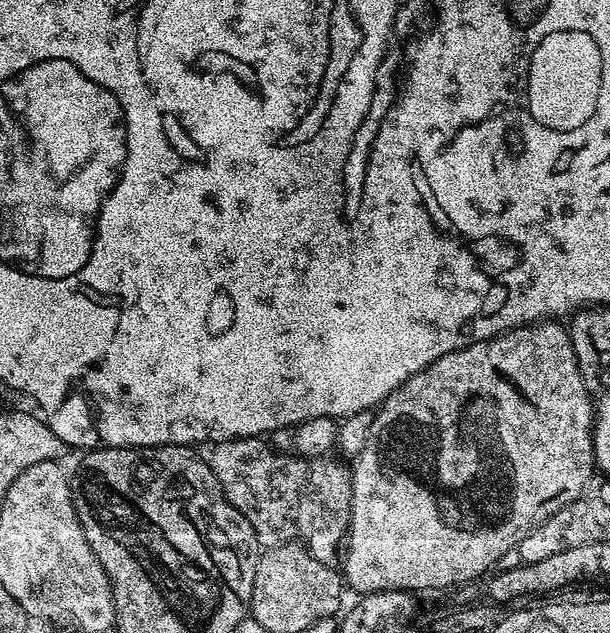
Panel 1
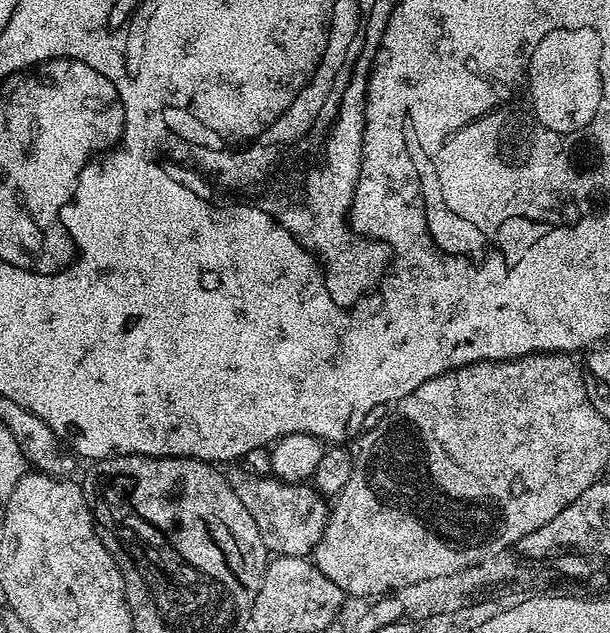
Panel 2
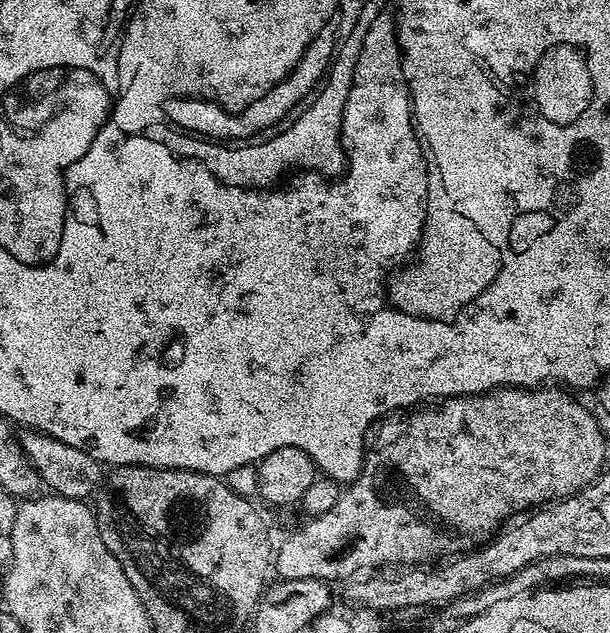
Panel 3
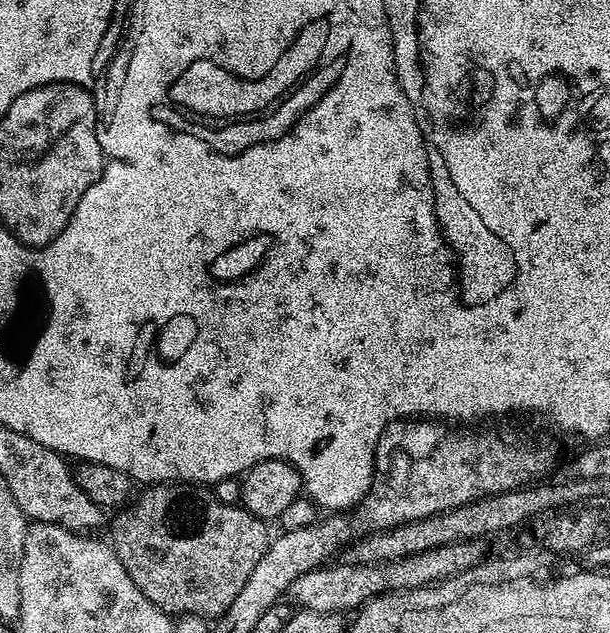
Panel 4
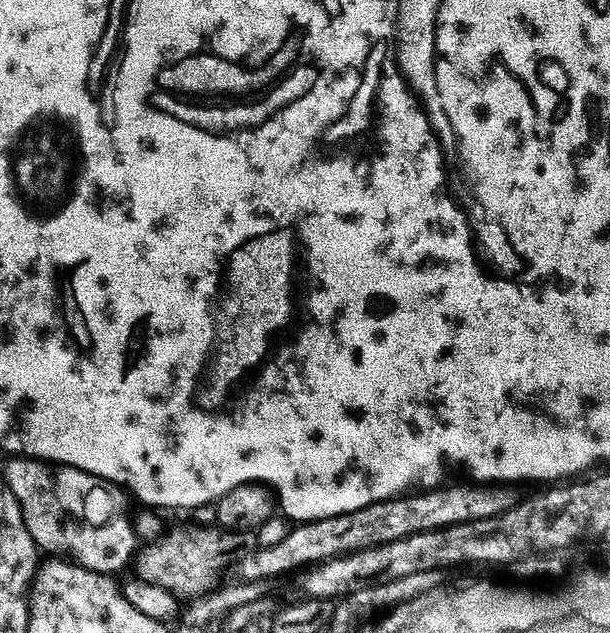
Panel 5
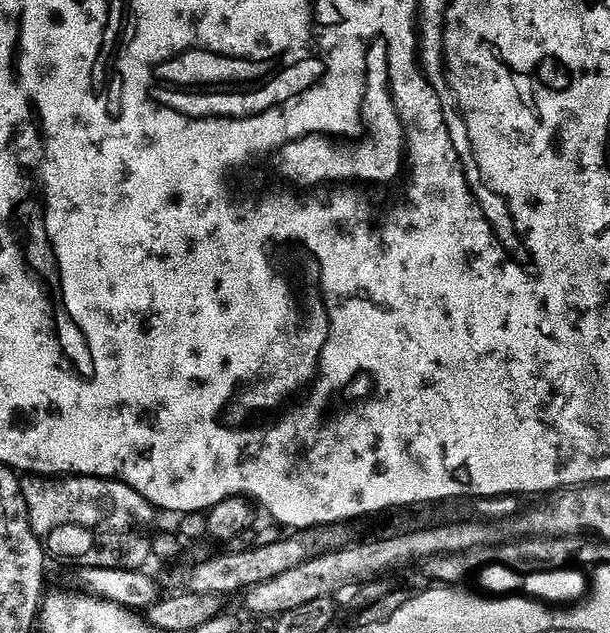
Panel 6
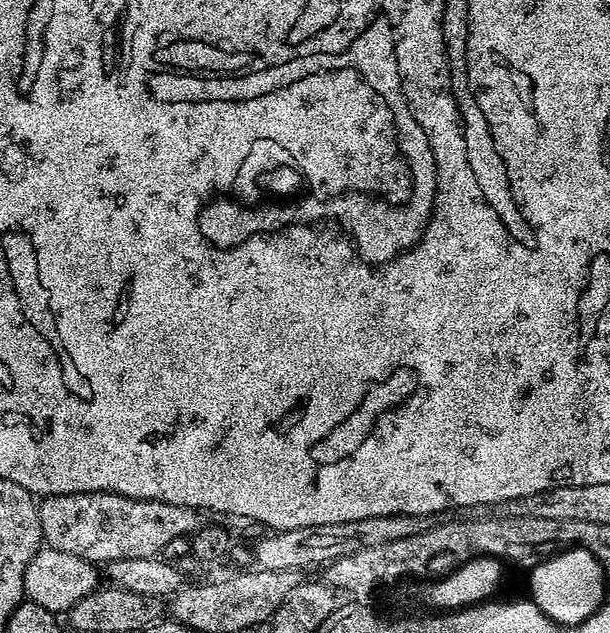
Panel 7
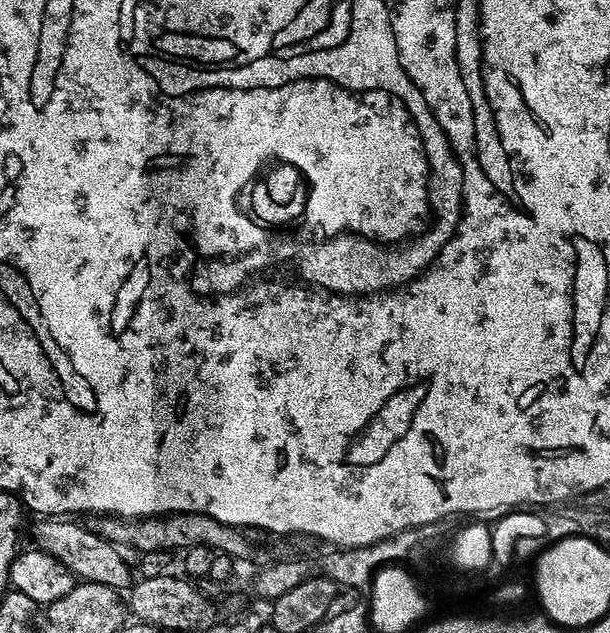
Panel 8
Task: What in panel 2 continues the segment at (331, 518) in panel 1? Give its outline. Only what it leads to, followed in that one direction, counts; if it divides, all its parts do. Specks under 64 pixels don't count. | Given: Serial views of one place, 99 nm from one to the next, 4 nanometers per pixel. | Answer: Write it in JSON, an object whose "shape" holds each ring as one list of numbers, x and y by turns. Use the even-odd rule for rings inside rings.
{"shape":[[243,470,231,473,230,479,234,494,238,494,242,506,246,506,246,510,250,510,250,518,254,518,254,523,258,525,258,534,262,534,262,542,267,546,269,553,276,556,302,556,305,558,311,557,315,553,328,521,330,504,311,483,287,484,271,474,256,475]]}

